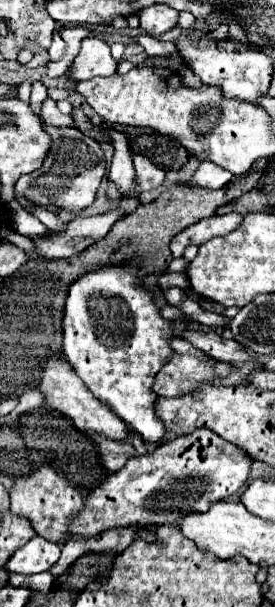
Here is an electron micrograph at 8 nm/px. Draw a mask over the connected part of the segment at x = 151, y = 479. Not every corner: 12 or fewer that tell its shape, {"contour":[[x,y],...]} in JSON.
{"contour":[[208,428],[90,492],[68,538],[174,526],[248,480],[254,458]]}

